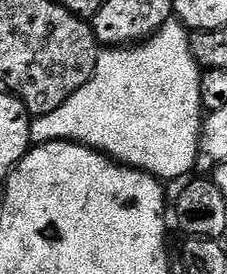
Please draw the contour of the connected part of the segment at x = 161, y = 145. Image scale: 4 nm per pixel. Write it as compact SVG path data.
M169 21L161 25L150 38L135 45L105 46L97 54L94 73L74 97L70 97L54 113L38 115L32 121L33 144L80 143L102 151L125 167L136 167L156 179L180 179L197 170L200 158L200 76L202 69L190 53L190 32L183 23Z

